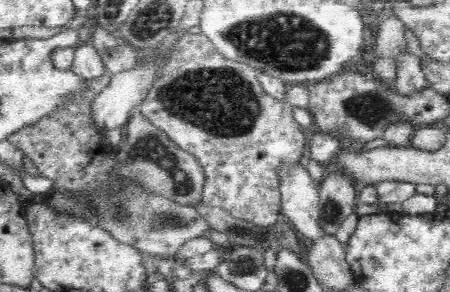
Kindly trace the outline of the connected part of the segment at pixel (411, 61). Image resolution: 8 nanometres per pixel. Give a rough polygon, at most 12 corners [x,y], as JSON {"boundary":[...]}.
{"boundary":[[410,51],[395,57],[394,87],[402,96],[427,87],[421,60]]}

